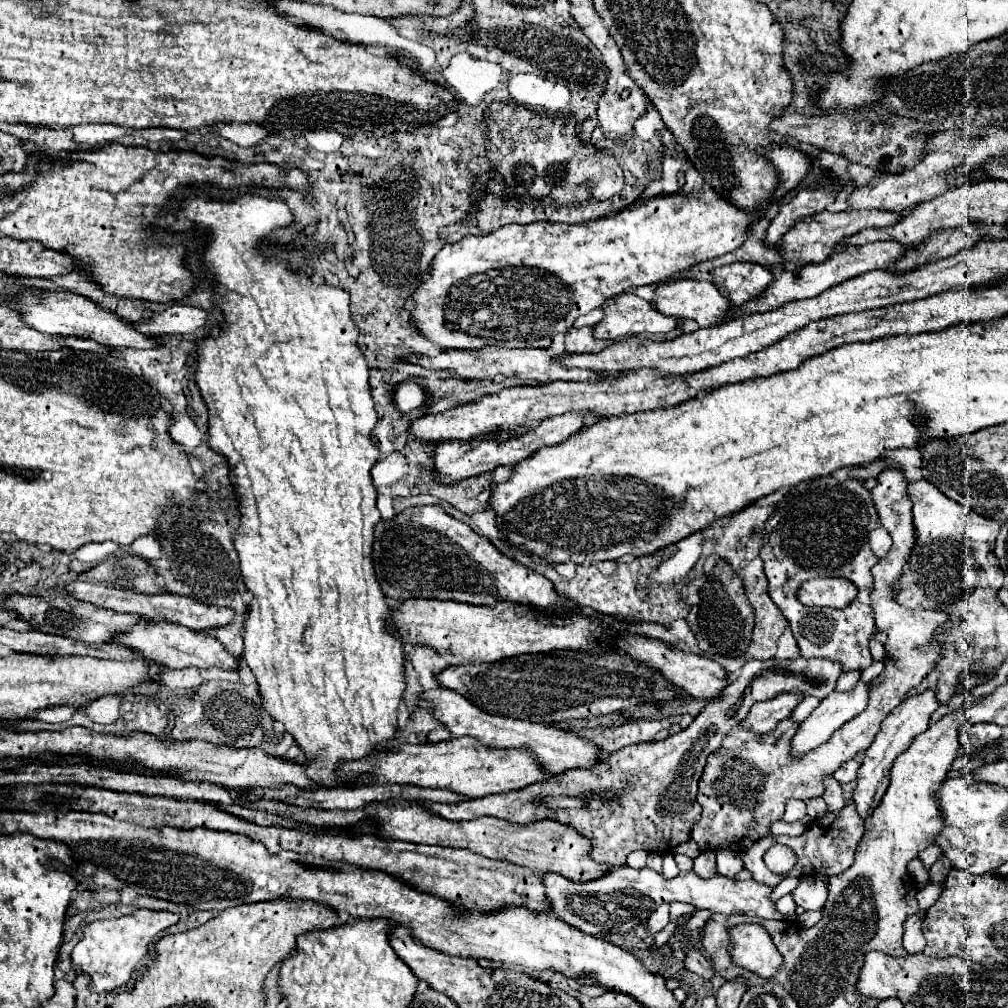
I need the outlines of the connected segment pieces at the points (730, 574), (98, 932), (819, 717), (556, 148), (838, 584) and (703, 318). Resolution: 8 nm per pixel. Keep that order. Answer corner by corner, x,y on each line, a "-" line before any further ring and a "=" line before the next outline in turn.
718,561
714,571
706,577
704,587
700,589
698,607
700,607
698,611
700,635
714,653
726,657
738,657
744,653
744,649
748,649
754,631
754,609
744,593
744,585
740,577
732,571
732,567
726,561
=
140,909
118,919
94,921
84,927
84,939
72,951
72,967
76,973
90,975
90,989
94,993
108,993
108,989
118,989
128,983
134,967
148,957
150,943
156,939
156,935
174,923
178,923
176,913
148,909
=
858,681
858,687
848,693
832,691
822,703
812,711
812,715
798,725
792,737
792,757
800,759
804,753
820,747
832,737
832,733
846,721
856,717
868,705
870,685
=
492,103
488,107
486,123
490,129
488,157
506,179
508,195
532,195
536,201
550,197
558,205
568,205
572,201
584,201
590,195
596,199
608,199
624,185
622,169
612,155
578,141
574,133
574,117
554,119
520,105
=
816,579
806,581
798,593
804,605
818,607
846,607
856,597
856,585
850,585
846,579
=
670,281
660,285
660,289
654,291
654,305
664,315
670,317
682,317
682,319
694,319
700,327
710,327
722,323
722,319
732,315
732,303
728,297
724,297
718,289
718,285
710,281

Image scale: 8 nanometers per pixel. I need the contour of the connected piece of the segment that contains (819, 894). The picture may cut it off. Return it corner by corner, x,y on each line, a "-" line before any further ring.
816,875
802,877
798,887
792,891
792,897
794,897
796,905
804,907
806,911
822,909
824,903
826,903
826,895
828,895
826,881
822,877
816,877

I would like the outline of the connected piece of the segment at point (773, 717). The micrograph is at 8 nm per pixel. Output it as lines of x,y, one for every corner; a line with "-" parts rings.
780,693
768,701
756,703
748,717
742,721
742,725
746,729
752,729
756,733
768,733
770,729
774,729
782,719
788,719
790,713
794,711
794,707
800,703
800,695
798,693

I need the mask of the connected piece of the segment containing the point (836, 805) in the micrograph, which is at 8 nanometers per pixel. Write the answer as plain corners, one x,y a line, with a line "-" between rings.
828,775
828,777
824,777
824,795
822,795
822,799
826,801
826,805
828,805
828,811
836,811
836,809
842,809
844,807
844,797
842,797
842,789
840,789
840,783
832,777
832,775

